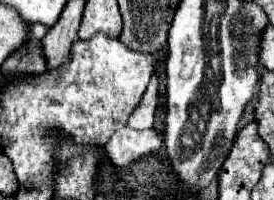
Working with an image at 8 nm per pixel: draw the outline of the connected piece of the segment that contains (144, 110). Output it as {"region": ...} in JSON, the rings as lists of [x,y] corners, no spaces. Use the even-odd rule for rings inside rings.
{"region":[[[156,78],[150,82],[140,106],[134,110],[128,126],[130,128],[136,128],[136,130],[146,130],[146,128],[152,128],[152,122],[154,122],[154,112],[156,112],[156,106],[158,106],[158,82]]]}

